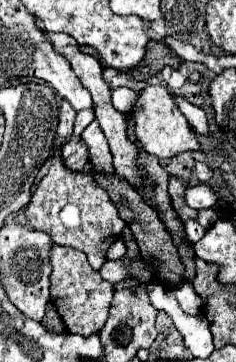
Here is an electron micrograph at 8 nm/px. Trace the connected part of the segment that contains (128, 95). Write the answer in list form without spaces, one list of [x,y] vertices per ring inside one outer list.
[[[115,88],[113,90],[113,106],[123,114],[131,110],[131,106],[135,104],[135,98],[137,98],[137,92],[133,92],[131,88]]]

